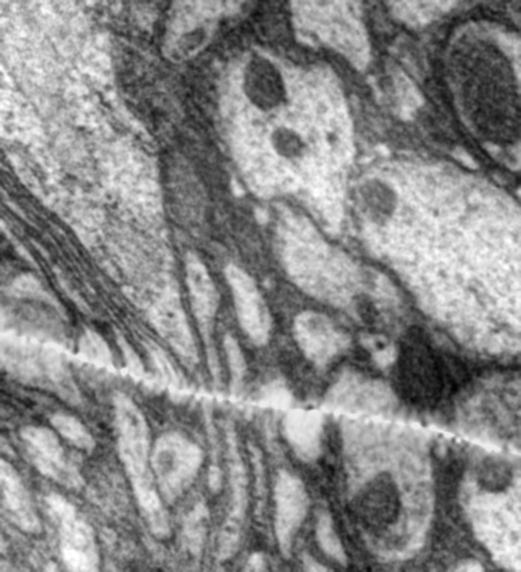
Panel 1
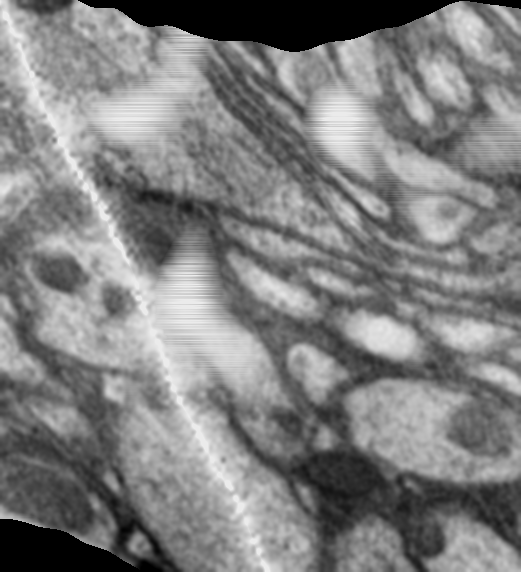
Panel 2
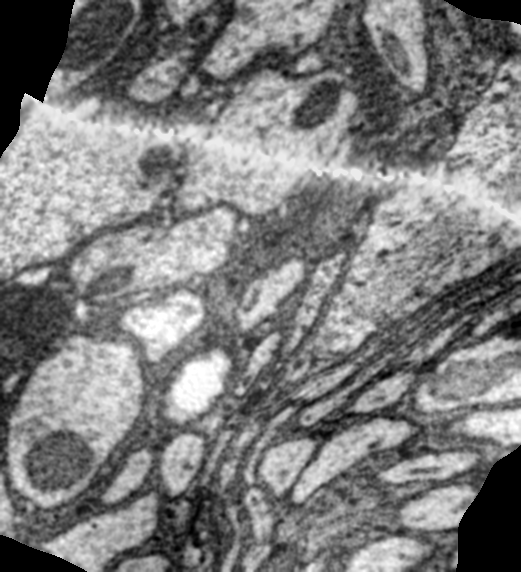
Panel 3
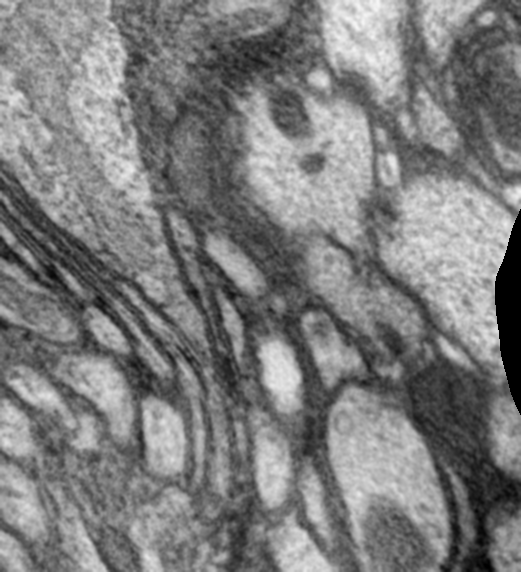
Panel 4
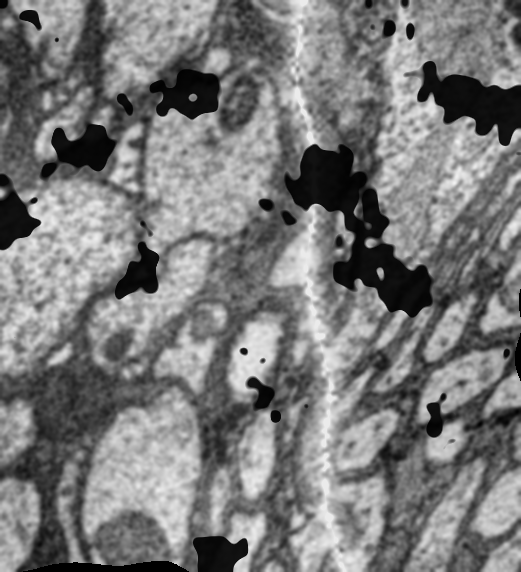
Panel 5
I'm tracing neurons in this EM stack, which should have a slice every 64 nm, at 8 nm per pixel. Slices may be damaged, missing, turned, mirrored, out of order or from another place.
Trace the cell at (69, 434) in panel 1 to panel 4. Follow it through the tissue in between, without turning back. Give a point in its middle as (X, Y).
(34, 389)

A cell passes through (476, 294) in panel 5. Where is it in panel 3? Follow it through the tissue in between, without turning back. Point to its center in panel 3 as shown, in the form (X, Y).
(383, 393)

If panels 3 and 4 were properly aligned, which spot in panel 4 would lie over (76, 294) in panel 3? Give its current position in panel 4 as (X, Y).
(405, 350)

